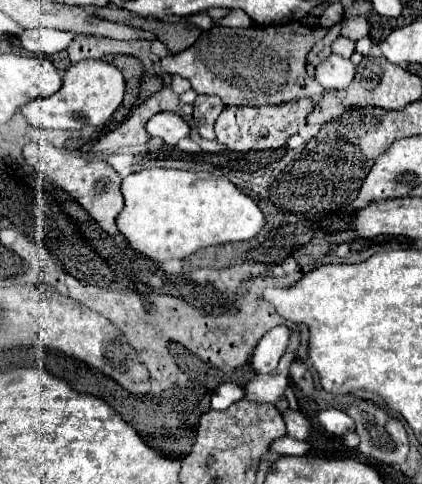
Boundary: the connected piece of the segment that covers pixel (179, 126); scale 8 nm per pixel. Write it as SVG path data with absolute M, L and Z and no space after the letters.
M161 112L161 114L153 116L145 128L151 136L163 138L165 144L169 144L169 146L175 146L181 138L187 138L191 132L187 120L175 112Z

